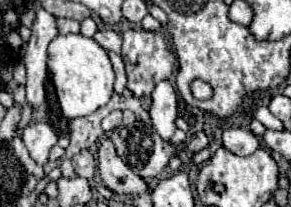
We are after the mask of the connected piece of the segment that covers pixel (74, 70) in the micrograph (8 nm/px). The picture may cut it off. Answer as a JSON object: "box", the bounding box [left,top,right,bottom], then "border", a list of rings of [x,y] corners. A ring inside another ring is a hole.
{"box":[48,33,114,119],"border":[[[74,33],[58,35],[50,43],[48,53],[50,53],[48,69],[52,75],[52,83],[56,87],[62,115],[66,119],[86,117],[110,101],[112,85],[114,85],[114,71],[112,71],[106,51],[94,39],[86,39]]]}

